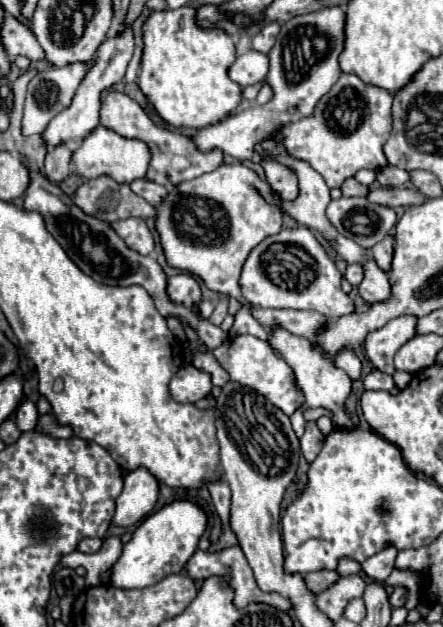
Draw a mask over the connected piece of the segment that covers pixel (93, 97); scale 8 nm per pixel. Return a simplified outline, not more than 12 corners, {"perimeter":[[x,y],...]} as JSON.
{"perimeter":[[132,30],[108,36],[70,108],[42,134],[54,148],[82,142],[100,122],[100,94],[124,78]]}

